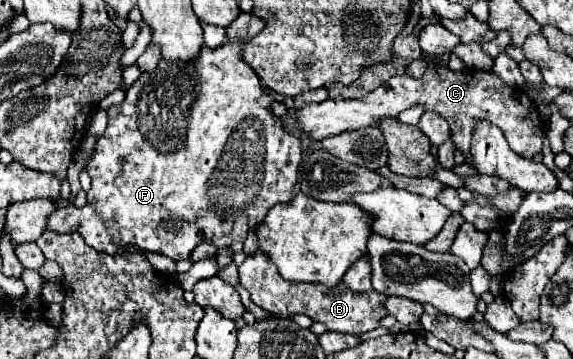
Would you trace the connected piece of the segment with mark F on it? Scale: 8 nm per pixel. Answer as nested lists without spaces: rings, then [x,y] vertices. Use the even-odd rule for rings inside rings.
[[[229,41],[217,49],[209,49],[209,47],[201,47],[199,55],[183,65],[179,65],[177,61],[167,61],[167,59],[159,59],[157,67],[153,71],[143,71],[141,77],[127,89],[125,93],[125,101],[119,105],[109,107],[109,125],[103,137],[97,139],[95,145],[95,153],[87,163],[87,171],[91,175],[91,189],[87,193],[87,203],[85,207],[63,207],[57,209],[51,217],[49,217],[49,229],[57,231],[57,233],[73,233],[77,231],[87,245],[91,245],[97,251],[105,251],[109,255],[113,255],[119,247],[129,247],[135,245],[143,251],[153,251],[153,253],[161,253],[167,255],[173,261],[181,261],[181,259],[189,259],[189,255],[193,253],[193,249],[201,243],[211,243],[217,249],[223,247],[231,247],[233,251],[241,251],[243,249],[243,241],[247,239],[247,233],[251,227],[257,227],[259,223],[263,223],[267,211],[275,205],[275,203],[285,203],[293,197],[293,187],[297,183],[299,177],[299,167],[303,161],[303,147],[299,137],[295,137],[293,133],[285,131],[283,123],[279,117],[273,115],[271,111],[271,103],[273,97],[269,93],[263,91],[259,77],[255,75],[255,71],[243,61],[243,45],[245,41]]]

